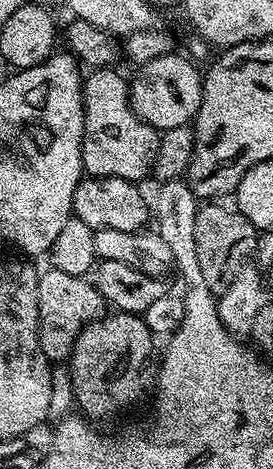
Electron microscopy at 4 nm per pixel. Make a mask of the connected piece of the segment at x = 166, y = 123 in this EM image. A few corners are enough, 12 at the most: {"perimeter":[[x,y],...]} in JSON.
{"perimeter":[[185,55],[152,58],[130,104],[159,130],[198,115],[204,76]]}

